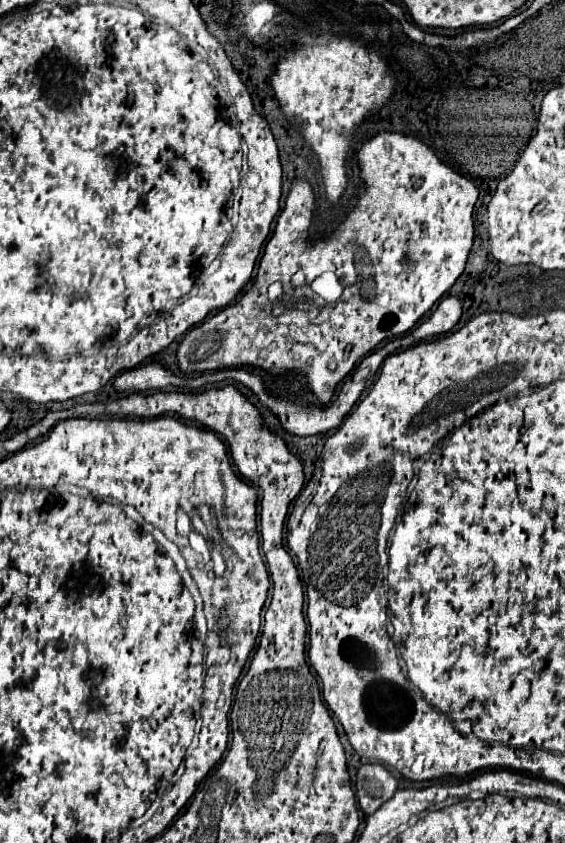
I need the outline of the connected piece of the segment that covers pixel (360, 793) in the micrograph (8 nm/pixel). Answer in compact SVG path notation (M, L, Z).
M362 764L356 774L356 798L366 814L374 814L398 788L396 778L382 764Z

